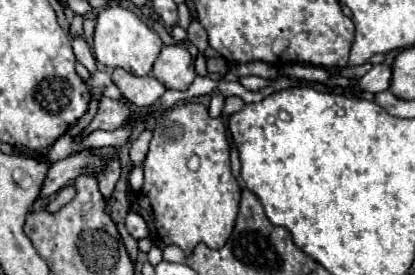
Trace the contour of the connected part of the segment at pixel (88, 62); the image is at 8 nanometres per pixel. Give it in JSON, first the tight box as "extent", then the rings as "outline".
{"extent":[72,37,96,75],"outline":[[[84,37],[74,39],[74,41],[72,41],[72,47],[74,47],[74,55],[76,55],[76,59],[78,59],[78,61],[80,61],[80,63],[94,75],[94,71],[96,71],[96,59],[94,59],[94,55],[92,55],[88,43],[84,41]]]}

